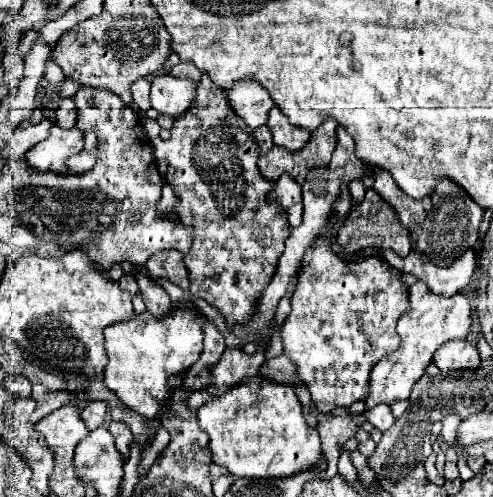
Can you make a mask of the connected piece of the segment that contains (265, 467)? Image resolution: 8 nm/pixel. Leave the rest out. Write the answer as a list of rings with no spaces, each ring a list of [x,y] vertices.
[[[252,377],[246,383],[240,383],[228,389],[224,395],[212,397],[206,405],[198,409],[200,427],[210,435],[210,451],[212,461],[236,479],[286,479],[304,471],[322,471],[324,459],[320,449],[320,435],[316,429],[308,427],[302,417],[302,405],[294,393],[294,387],[288,383],[274,383],[264,377]]]

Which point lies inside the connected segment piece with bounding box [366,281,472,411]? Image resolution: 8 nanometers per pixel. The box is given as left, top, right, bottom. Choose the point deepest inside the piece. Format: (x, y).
(431, 320)

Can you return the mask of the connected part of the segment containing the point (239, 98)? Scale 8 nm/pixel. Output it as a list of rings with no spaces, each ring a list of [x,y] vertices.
[[[242,81],[232,85],[226,91],[228,103],[232,103],[232,111],[240,115],[246,123],[246,129],[256,129],[266,123],[266,113],[274,107],[268,91],[254,81]]]

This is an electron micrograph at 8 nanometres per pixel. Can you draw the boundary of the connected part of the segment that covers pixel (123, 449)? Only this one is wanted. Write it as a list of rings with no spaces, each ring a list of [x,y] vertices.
[[[110,421],[108,431],[112,431],[116,449],[124,455],[124,459],[128,459],[128,443],[132,443],[132,433],[130,433],[128,425],[122,421]]]

